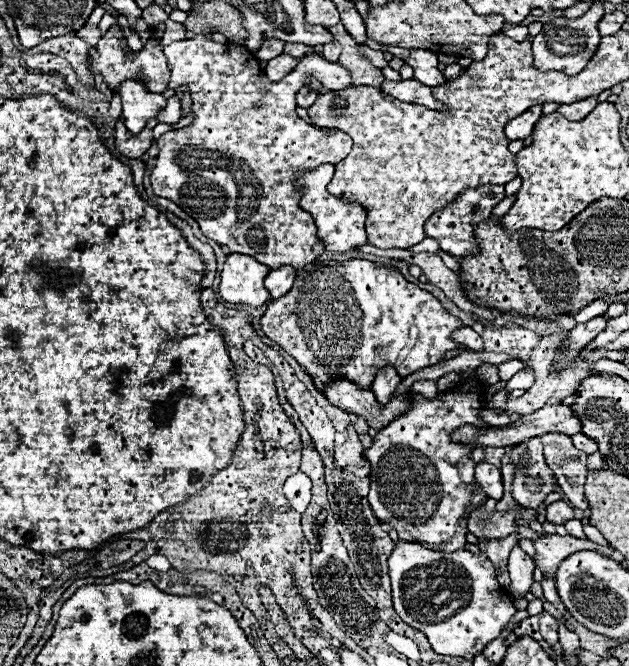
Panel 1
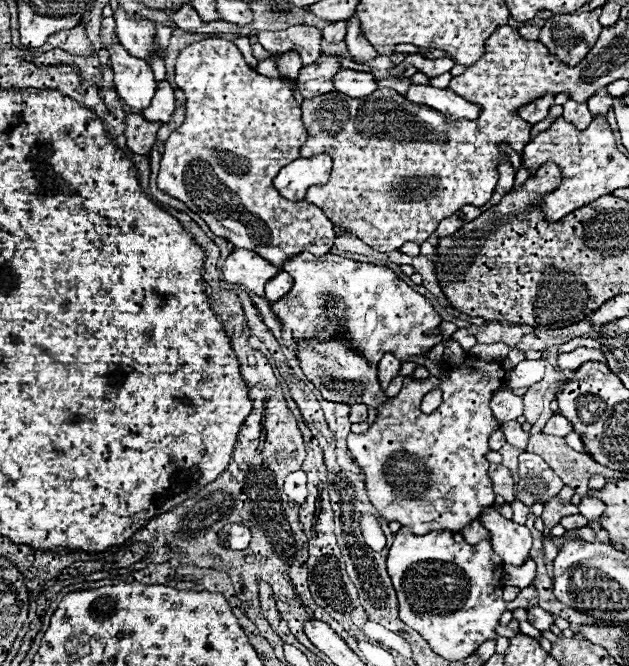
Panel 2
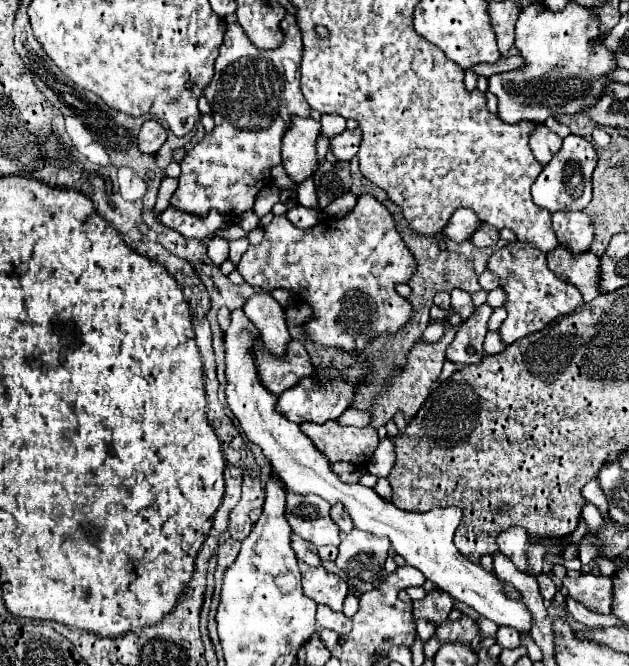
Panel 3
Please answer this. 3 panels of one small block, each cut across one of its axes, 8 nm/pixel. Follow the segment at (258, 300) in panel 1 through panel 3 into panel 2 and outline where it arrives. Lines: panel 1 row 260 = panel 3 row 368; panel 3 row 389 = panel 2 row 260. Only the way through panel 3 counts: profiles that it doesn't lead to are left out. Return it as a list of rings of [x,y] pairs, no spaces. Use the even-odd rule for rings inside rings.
[[[236,248],[224,262],[222,266],[224,272],[224,282],[228,284],[238,284],[244,286],[248,292],[264,298],[264,284],[274,278],[280,270],[260,258],[258,254]]]

